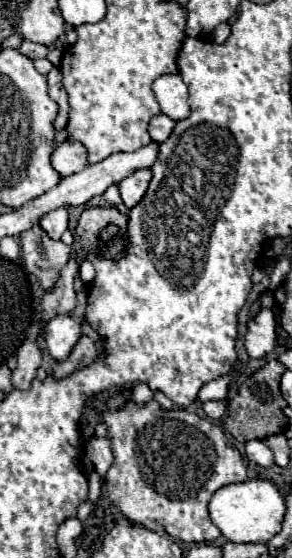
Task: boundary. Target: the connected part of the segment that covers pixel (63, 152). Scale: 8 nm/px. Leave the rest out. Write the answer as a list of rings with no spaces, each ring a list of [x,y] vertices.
[[[65,139],[61,145],[55,147],[51,155],[51,163],[61,173],[61,177],[73,175],[87,165],[87,149],[79,141]]]

